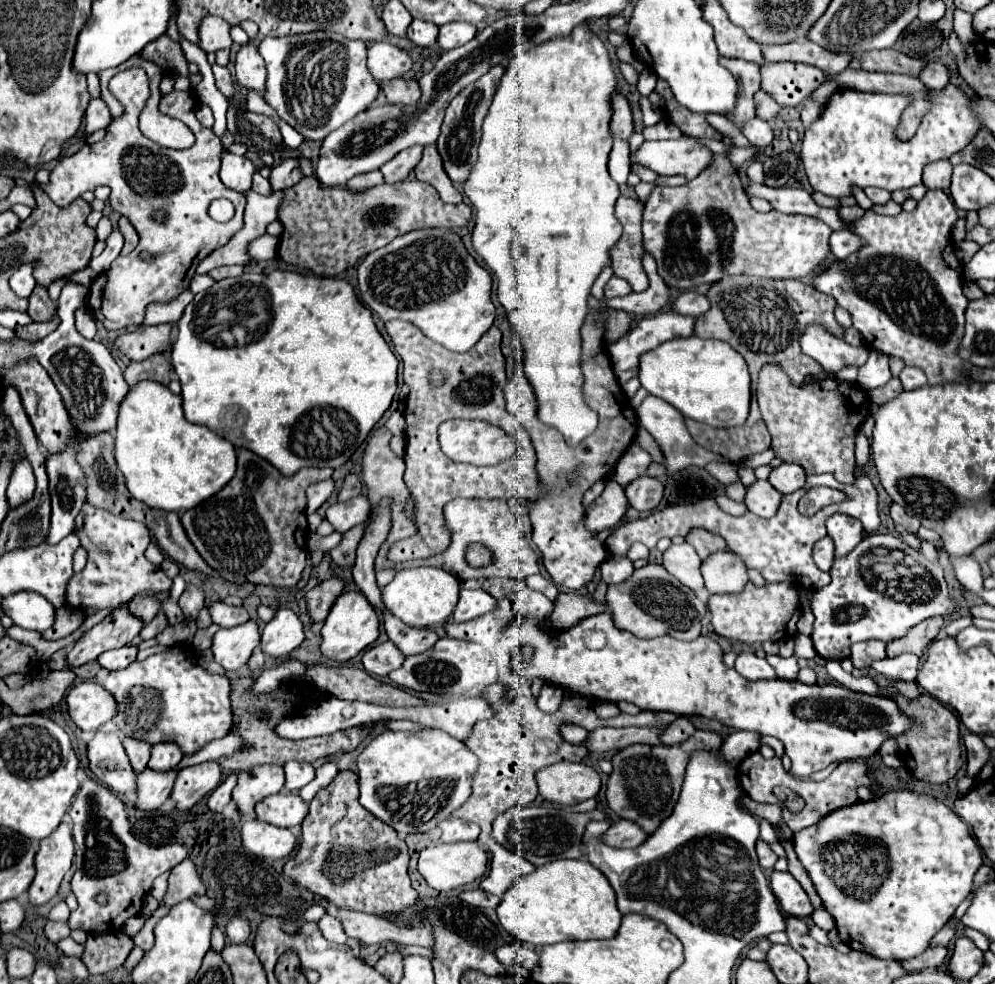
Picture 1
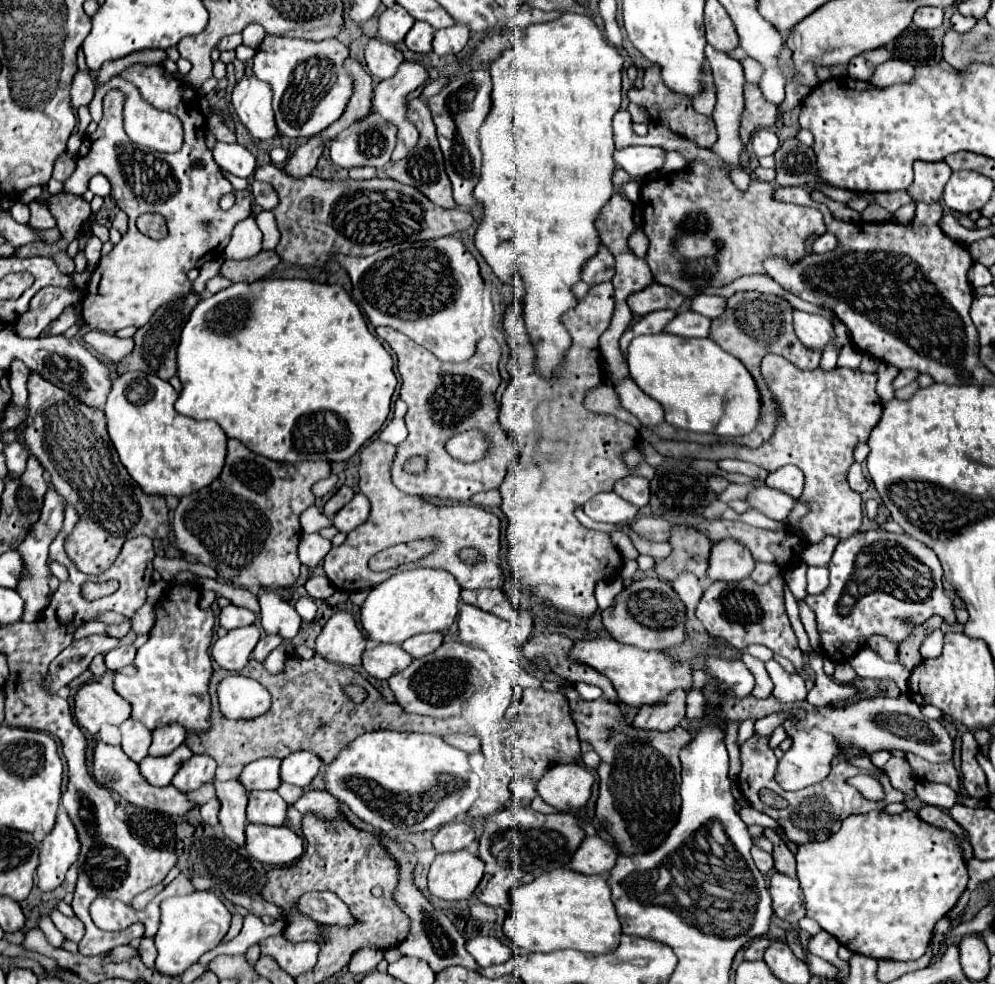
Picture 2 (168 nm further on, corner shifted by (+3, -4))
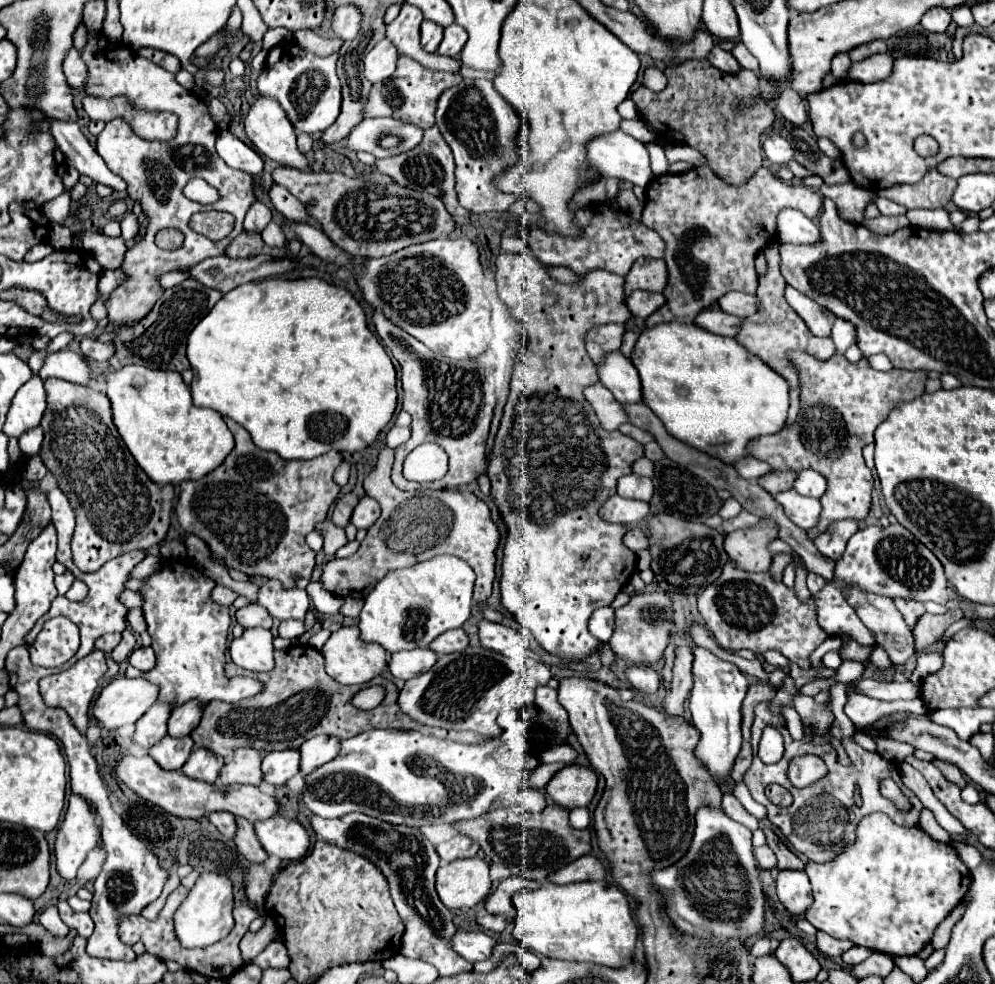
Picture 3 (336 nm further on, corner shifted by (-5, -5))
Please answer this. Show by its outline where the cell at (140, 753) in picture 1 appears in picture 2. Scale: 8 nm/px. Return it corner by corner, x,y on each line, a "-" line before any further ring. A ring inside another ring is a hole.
128,719
120,725
122,731
122,751
136,763
148,755
148,747
152,743
152,731
144,727
140,721

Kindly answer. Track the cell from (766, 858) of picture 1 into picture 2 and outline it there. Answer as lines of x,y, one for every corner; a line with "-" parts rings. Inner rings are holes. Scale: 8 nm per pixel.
752,847
752,859
756,863
756,867
762,871
762,873
768,873
772,869
772,855
768,855
766,851
758,849
758,847

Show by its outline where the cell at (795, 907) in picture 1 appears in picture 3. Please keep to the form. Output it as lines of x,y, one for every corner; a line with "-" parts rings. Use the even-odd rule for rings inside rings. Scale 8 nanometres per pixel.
782,870
776,878
778,898
792,916
804,916
812,902
810,880
800,870

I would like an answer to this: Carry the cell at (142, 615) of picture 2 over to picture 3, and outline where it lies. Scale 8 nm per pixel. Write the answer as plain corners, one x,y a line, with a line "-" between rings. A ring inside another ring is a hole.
132,608
130,614
128,614
128,624
130,628
136,632
136,634
142,634
146,632
146,622
144,622
144,614
140,608

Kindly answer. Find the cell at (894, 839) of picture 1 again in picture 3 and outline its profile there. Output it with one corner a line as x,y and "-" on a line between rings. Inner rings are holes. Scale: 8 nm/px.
870,814
856,828
856,842
826,864
808,862
804,870
812,882
814,902
804,918
822,932
850,940
874,952
890,956
916,956
932,940
934,928
958,906
970,886
970,870
950,844
932,840
922,828
894,824
886,814

